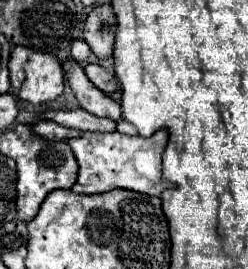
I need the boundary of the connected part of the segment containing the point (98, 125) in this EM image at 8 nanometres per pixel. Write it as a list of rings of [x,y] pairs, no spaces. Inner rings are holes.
[[[80,107],[72,111],[46,111],[44,119],[52,119],[60,125],[66,125],[70,129],[80,129],[80,131],[114,131],[116,129],[114,125],[110,125],[110,119],[88,115],[88,111]]]

